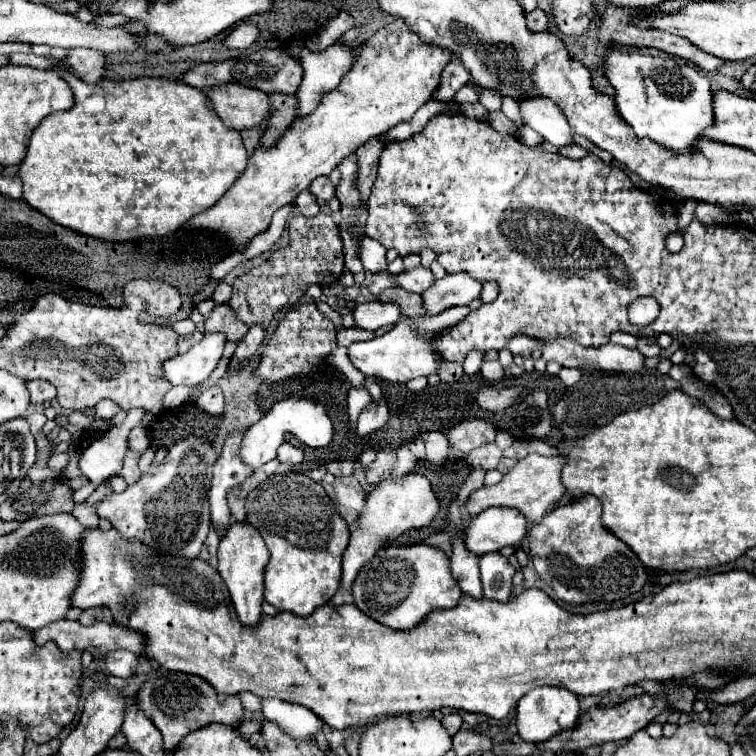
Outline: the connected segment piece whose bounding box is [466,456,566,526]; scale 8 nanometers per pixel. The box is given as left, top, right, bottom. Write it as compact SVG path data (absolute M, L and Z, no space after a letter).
M526 456L524 460L518 460L514 468L510 468L508 474L504 474L504 478L498 484L482 486L480 490L474 490L468 496L466 500L468 514L476 516L486 508L506 506L518 510L528 520L528 526L534 526L536 522L540 522L540 518L544 518L544 514L552 508L552 504L564 494L564 486L560 480L562 476L560 470L564 462L566 462L564 456Z

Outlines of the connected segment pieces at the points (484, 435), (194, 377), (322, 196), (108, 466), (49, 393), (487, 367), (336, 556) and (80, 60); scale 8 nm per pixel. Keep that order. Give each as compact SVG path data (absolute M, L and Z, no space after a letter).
M470 418L466 422L454 424L448 432L448 440L452 442L452 446L462 450L464 454L474 448L480 448L482 444L494 442L494 436L496 428L492 426L492 422L486 422L482 418Z
M224 332L204 334L200 344L192 346L186 354L178 354L164 362L164 376L174 386L204 382L222 358L226 344Z
M320 176L310 184L312 194L320 200L320 202L330 202L336 196L336 188L330 184L328 176Z
M134 408L127 412L125 420L112 426L102 438L94 440L86 450L80 454L80 470L88 478L88 484L78 488L73 493L74 502L86 500L98 484L122 472L122 462L126 454L128 434L130 430L139 426L146 415L143 408Z
M30 380L28 390L32 404L44 404L56 398L56 388L48 380Z
M494 360L494 362L484 362L482 364L482 374L484 374L484 378L488 382L494 384L494 382L498 382L504 376L504 370L502 370L502 364L498 360Z
M288 472L274 476L250 492L246 514L270 550L264 598L280 612L294 612L298 616L312 614L312 610L330 602L340 588L340 562L350 532L324 488L308 474Z
M72 48L66 64L70 64L84 82L98 82L106 74L106 56L96 50Z

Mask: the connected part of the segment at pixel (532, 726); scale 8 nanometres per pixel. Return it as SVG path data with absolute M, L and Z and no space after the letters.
M554 686L534 688L528 694L524 694L524 698L516 706L518 736L526 742L532 742L532 744L544 742L562 730L574 728L578 716L580 716L580 702L578 702L578 696L572 694L570 690L554 688Z

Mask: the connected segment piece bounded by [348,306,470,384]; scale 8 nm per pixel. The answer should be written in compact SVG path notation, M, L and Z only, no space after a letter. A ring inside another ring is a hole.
M456 306L444 310L440 316L420 316L420 318L406 318L394 330L386 332L384 336L376 336L370 342L354 342L348 346L348 358L356 370L366 376L376 376L390 382L408 382L418 376L428 376L438 370L442 362L438 354L432 352L434 334L442 332L444 328L454 326L470 312L468 306Z

